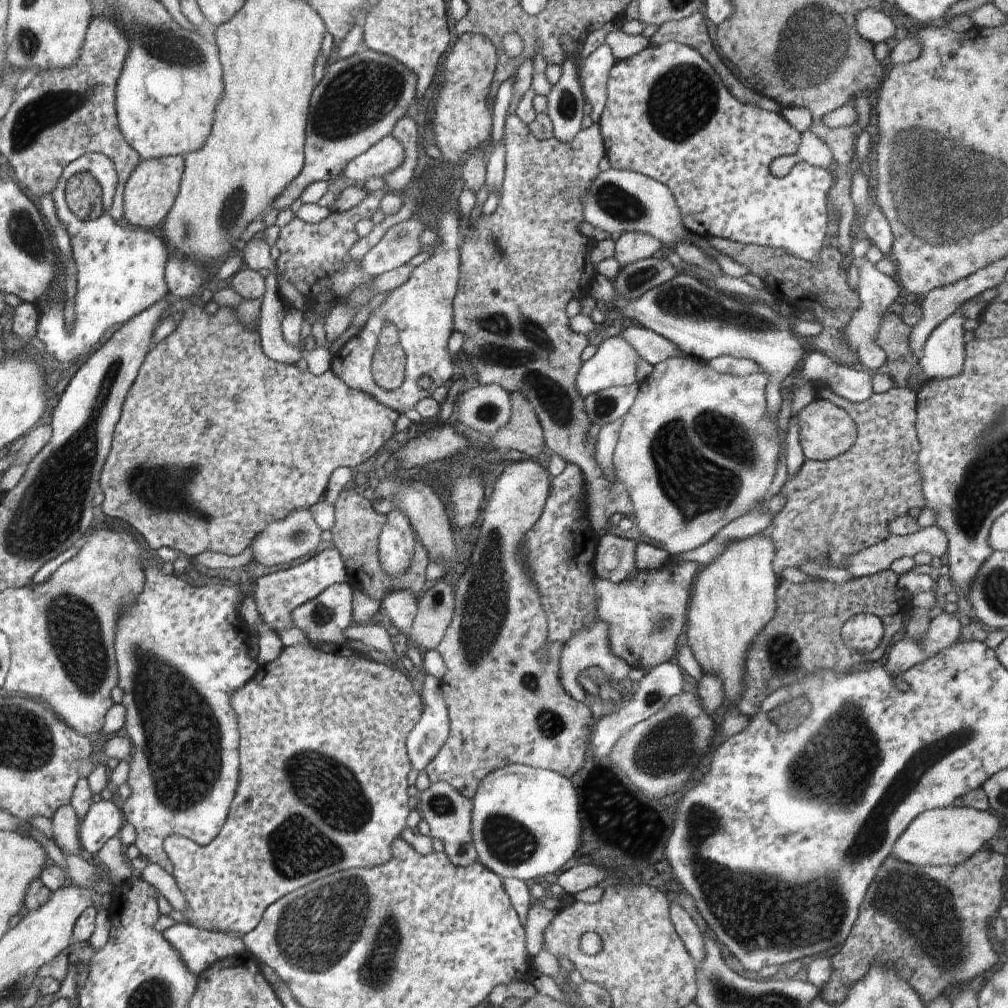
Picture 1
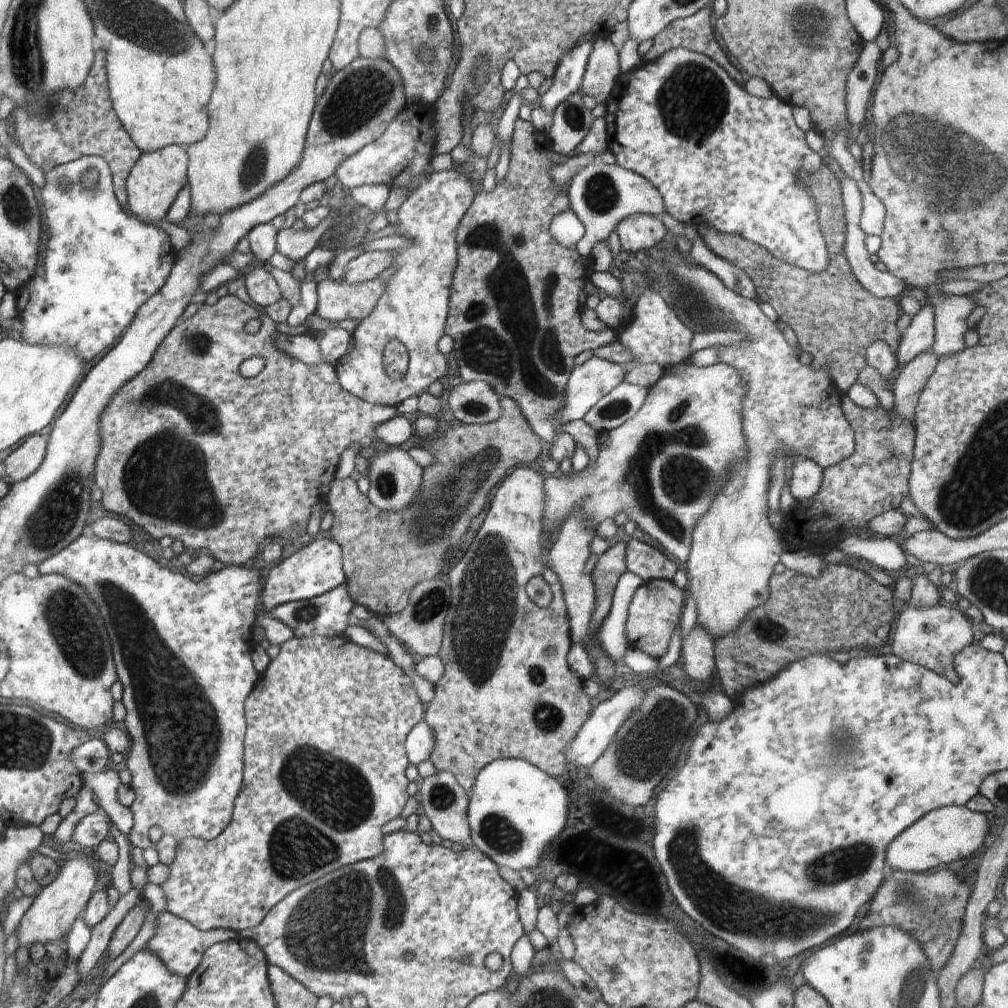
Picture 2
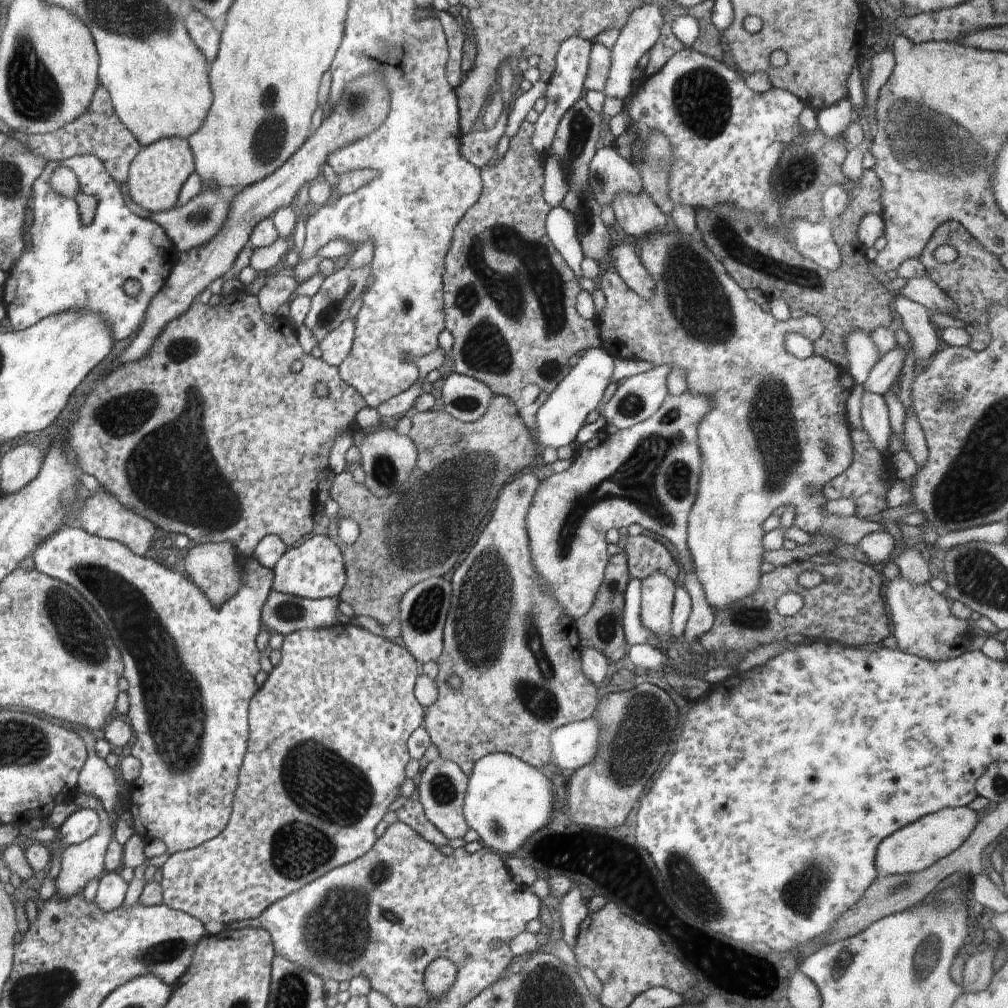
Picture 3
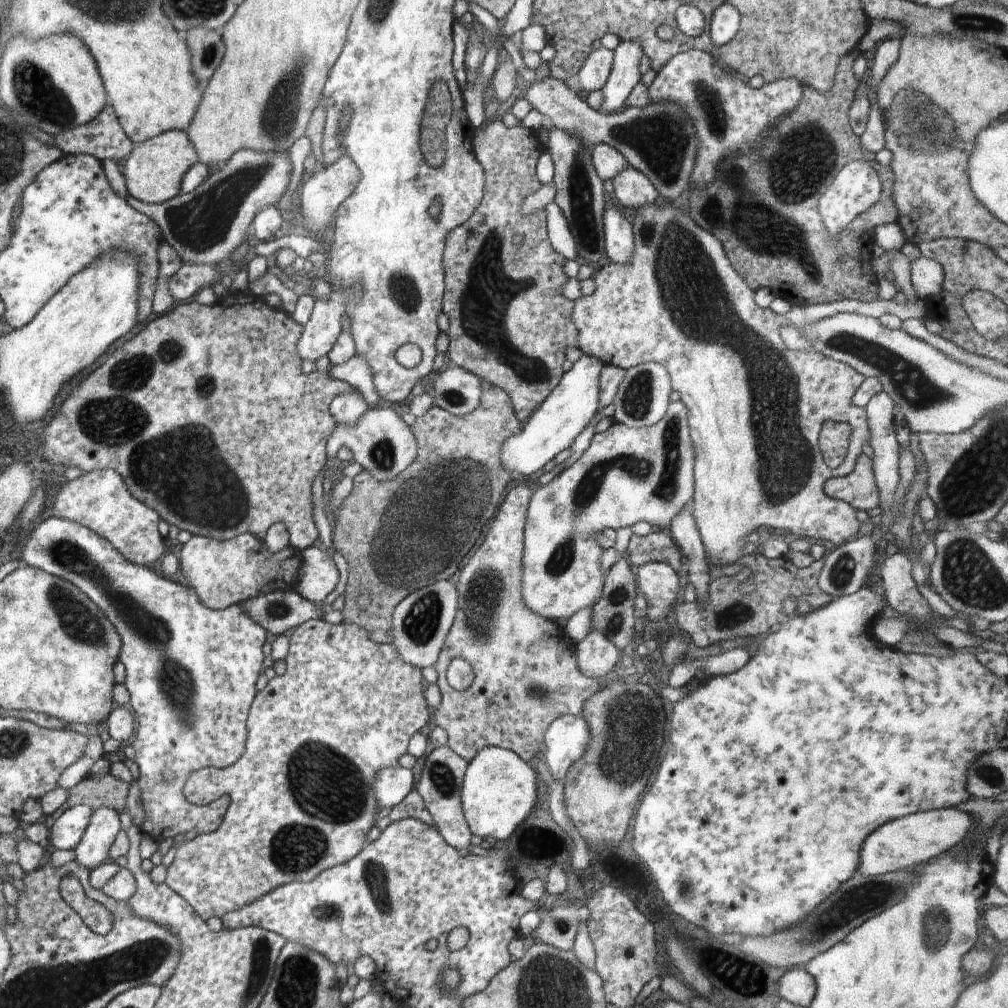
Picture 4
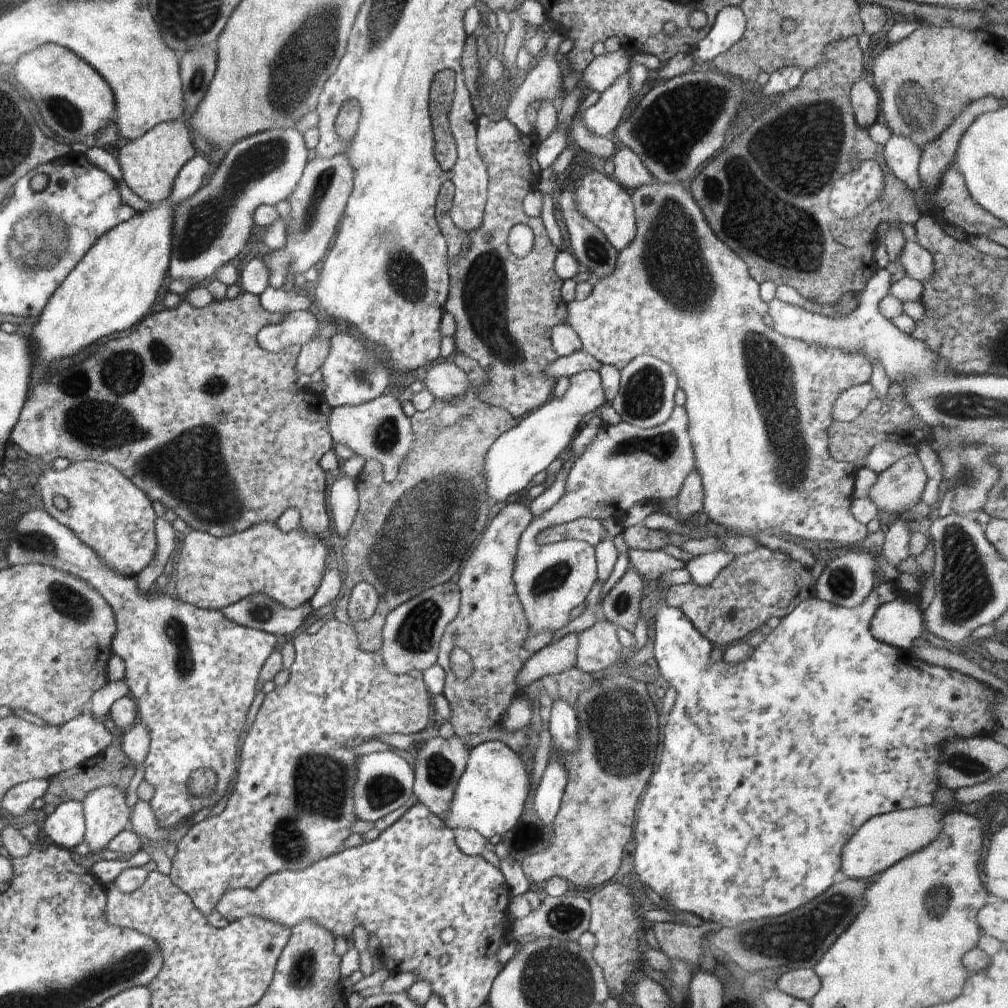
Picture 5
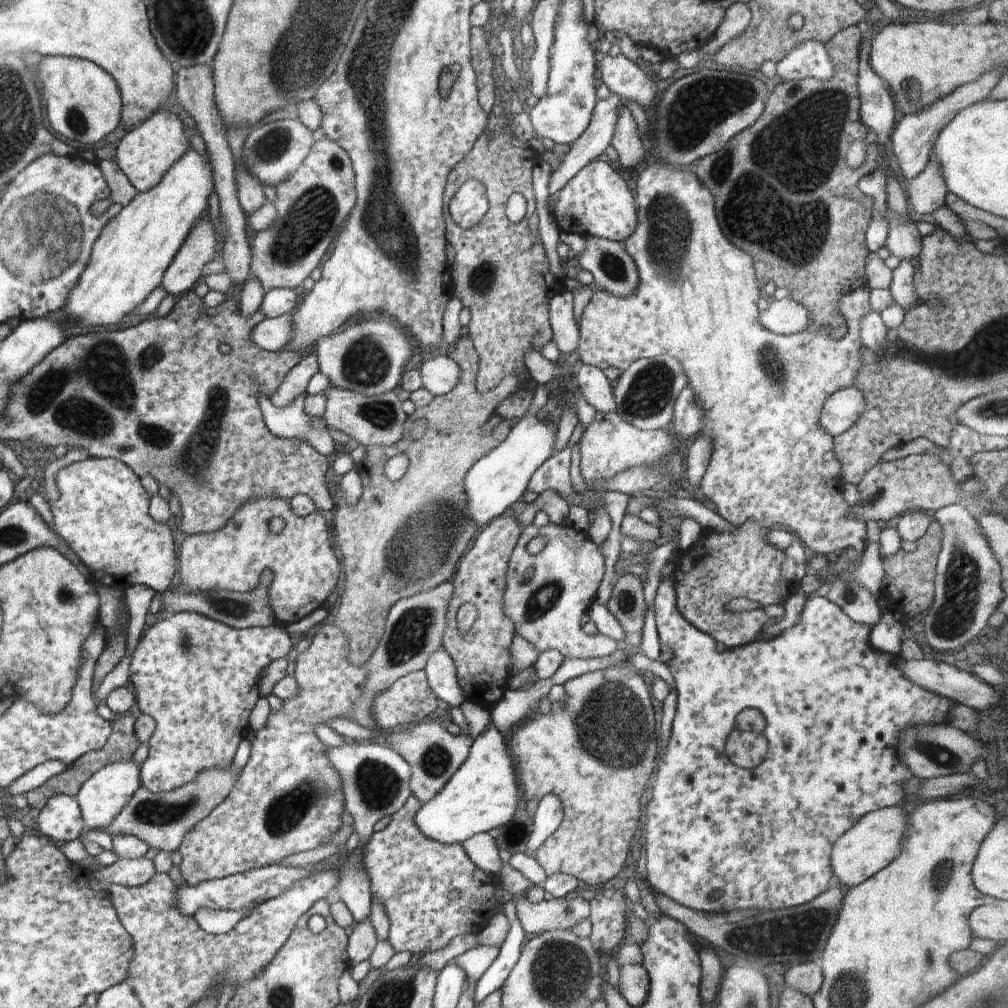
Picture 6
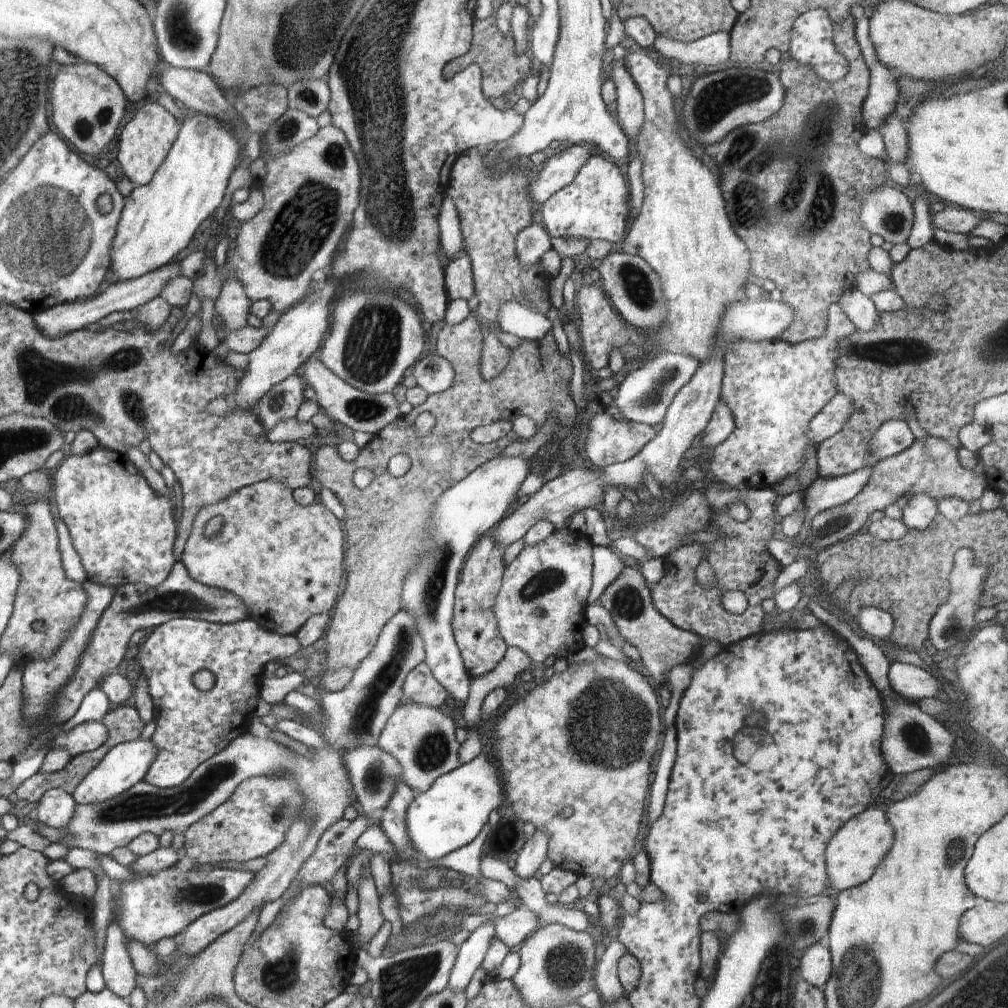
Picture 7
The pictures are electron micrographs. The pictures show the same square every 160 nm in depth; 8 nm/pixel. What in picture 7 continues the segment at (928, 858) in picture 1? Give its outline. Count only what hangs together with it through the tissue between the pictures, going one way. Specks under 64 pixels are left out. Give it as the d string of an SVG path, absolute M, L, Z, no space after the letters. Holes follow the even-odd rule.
M884 805L870 806L843 824L828 841L825 850L826 872L830 886L840 891L864 884L894 844L894 829L888 822Z

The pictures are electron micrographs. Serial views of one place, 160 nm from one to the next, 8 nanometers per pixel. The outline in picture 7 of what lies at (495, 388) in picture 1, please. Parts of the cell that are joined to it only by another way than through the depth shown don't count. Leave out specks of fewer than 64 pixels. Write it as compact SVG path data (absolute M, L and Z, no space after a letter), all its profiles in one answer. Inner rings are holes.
M430 353L414 364L409 370L416 378L417 385L428 395L440 394L452 386L455 372L449 360L438 354Z

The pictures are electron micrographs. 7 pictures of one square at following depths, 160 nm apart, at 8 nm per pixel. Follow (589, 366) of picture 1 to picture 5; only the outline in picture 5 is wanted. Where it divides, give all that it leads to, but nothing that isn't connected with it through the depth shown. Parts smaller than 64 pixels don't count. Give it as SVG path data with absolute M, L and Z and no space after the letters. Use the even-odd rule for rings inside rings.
M584 370L570 378L570 386L562 398L546 402L530 415L521 419L517 426L504 432L492 444L484 456L484 488L493 504L505 501L512 494L518 494L531 485L534 476L547 468L557 458L567 453L572 438L574 438L584 424L584 416L598 414L604 408L604 422L618 424L620 416L614 411L611 404L606 402L602 380L598 371Z

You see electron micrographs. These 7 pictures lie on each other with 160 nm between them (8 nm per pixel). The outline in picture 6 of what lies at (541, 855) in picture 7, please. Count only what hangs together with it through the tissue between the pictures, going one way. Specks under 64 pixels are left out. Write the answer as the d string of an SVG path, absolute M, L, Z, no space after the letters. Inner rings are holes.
M550 794L539 800L533 816L533 832L528 838L525 854L533 857L534 852L559 828L563 818L563 806L556 796Z

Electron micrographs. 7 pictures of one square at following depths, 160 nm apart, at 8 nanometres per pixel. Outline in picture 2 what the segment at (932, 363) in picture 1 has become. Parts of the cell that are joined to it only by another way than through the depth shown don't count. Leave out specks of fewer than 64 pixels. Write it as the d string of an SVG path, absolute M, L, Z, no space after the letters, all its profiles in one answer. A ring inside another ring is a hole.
M950 295L933 299L935 304L935 339L931 352L938 359L956 355L967 346L965 332L969 329L966 319L976 308L976 301L966 295Z

